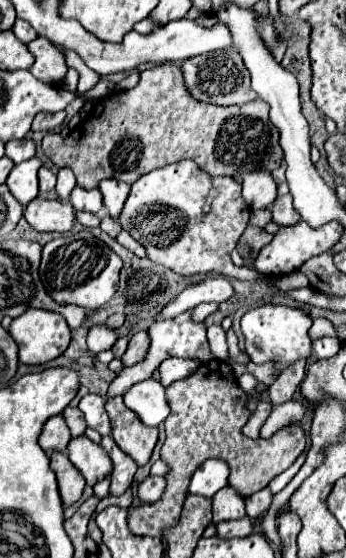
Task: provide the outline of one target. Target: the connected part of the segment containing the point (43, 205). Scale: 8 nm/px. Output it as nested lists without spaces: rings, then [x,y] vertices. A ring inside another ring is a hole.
[[[35,199],[25,207],[23,217],[27,219],[27,223],[37,229],[37,231],[57,231],[57,233],[65,233],[71,231],[71,227],[75,225],[75,209],[69,201],[43,201],[43,199]]]

